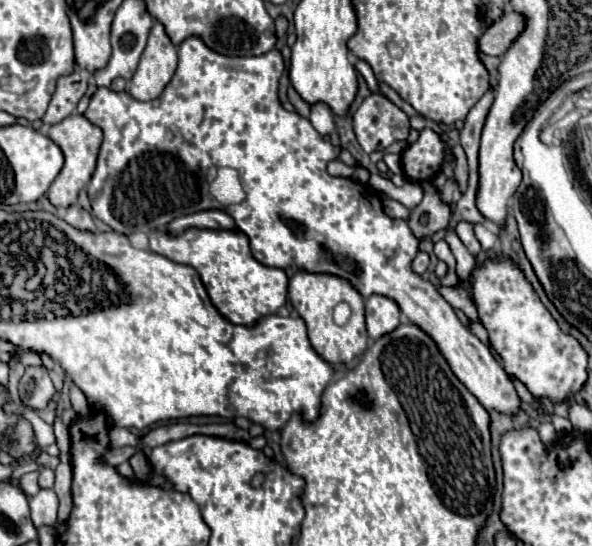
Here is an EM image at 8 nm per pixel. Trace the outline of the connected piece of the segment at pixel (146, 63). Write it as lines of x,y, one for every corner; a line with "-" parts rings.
154,21
148,45
140,57
134,77
128,81
126,91
138,101
156,99
170,83
176,65
178,65
178,49
166,35
164,25
160,21

